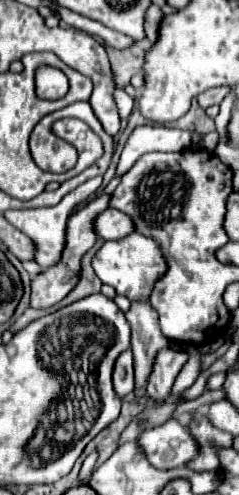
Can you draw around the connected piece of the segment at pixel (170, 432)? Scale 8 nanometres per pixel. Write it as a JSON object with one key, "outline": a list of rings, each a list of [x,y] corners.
{"outline":[[[167,420],[161,426],[145,430],[137,444],[147,456],[149,464],[159,470],[185,466],[197,456],[195,440],[177,420]]]}

